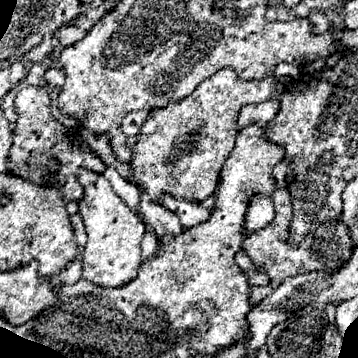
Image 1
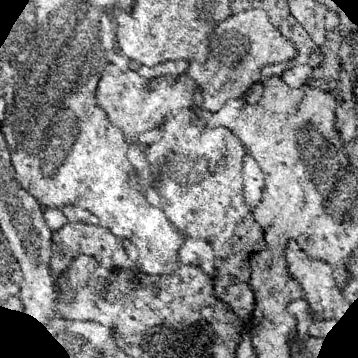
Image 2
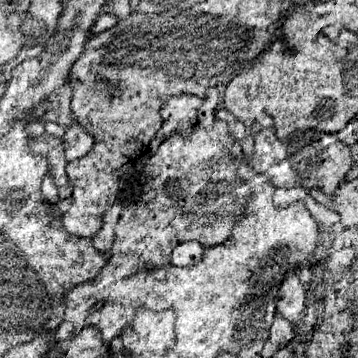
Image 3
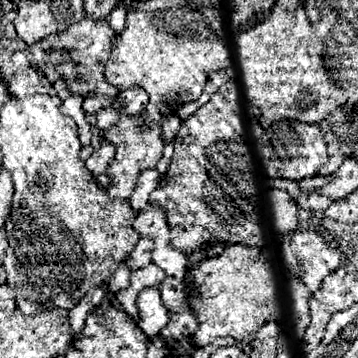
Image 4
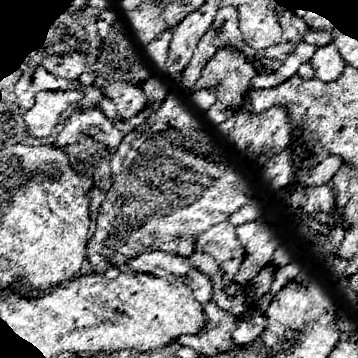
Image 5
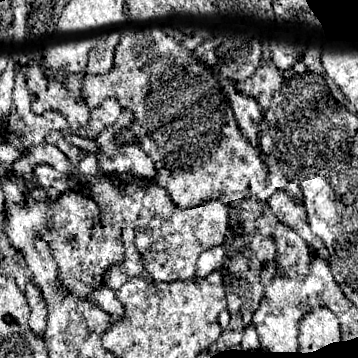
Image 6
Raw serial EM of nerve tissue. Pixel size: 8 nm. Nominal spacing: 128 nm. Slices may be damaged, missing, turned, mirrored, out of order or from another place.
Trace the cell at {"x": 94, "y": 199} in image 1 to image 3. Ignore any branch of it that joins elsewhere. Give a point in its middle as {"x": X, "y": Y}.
{"x": 180, "y": 116}

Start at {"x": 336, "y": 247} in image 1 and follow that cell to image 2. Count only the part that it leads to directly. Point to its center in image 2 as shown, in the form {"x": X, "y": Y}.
{"x": 71, "y": 240}

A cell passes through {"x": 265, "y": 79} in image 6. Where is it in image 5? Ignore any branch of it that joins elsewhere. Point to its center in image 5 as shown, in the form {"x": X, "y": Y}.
{"x": 129, "y": 100}

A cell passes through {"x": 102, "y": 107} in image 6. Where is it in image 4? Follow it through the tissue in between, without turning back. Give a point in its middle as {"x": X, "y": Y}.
{"x": 170, "y": 125}

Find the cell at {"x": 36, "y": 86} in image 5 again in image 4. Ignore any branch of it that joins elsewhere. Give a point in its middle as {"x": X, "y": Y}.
{"x": 351, "y": 176}

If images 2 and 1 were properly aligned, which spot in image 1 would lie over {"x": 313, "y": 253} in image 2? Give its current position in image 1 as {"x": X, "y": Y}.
{"x": 214, "y": 30}

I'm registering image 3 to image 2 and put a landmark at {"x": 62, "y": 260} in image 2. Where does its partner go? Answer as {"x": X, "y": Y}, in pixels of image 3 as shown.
{"x": 21, "y": 151}

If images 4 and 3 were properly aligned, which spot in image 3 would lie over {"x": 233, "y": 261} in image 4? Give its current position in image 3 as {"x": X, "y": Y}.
{"x": 195, "y": 268}

